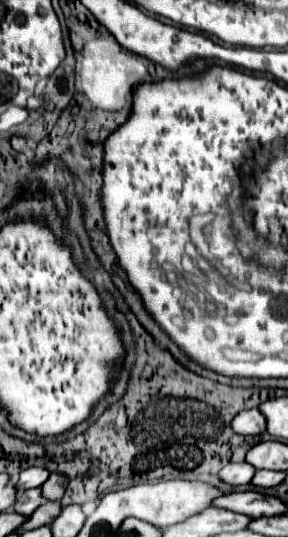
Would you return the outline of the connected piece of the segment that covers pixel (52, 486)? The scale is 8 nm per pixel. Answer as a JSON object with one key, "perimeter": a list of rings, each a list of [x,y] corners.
{"perimeter":[[[52,473],[50,477],[48,477],[48,481],[42,485],[42,493],[44,493],[44,497],[46,499],[54,499],[54,501],[60,501],[62,499],[62,495],[64,495],[64,491],[66,491],[66,485],[68,485],[68,477],[66,475],[62,475],[62,473]]]}

